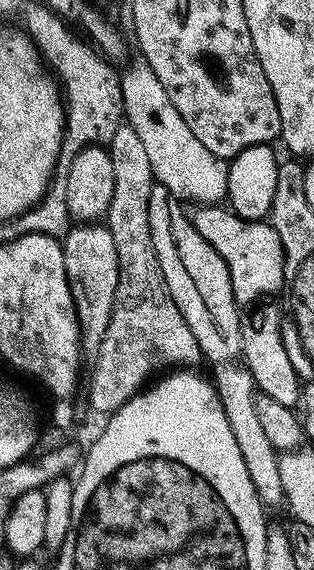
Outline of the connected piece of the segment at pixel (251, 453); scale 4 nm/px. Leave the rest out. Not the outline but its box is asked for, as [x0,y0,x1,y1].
[149,185,285,507]

